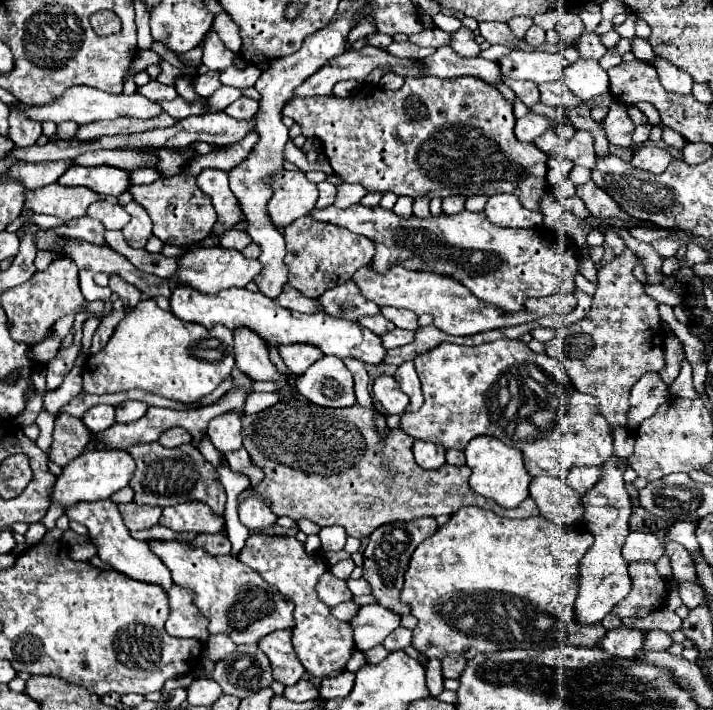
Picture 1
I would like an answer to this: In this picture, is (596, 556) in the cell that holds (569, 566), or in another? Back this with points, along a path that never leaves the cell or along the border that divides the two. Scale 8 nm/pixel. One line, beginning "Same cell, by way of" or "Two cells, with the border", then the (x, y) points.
Two cells, with the border (582, 525), (593, 535), (594, 543), (580, 562), (579, 590), (574, 604), (574, 616), (579, 625), (596, 625), (601, 622)

